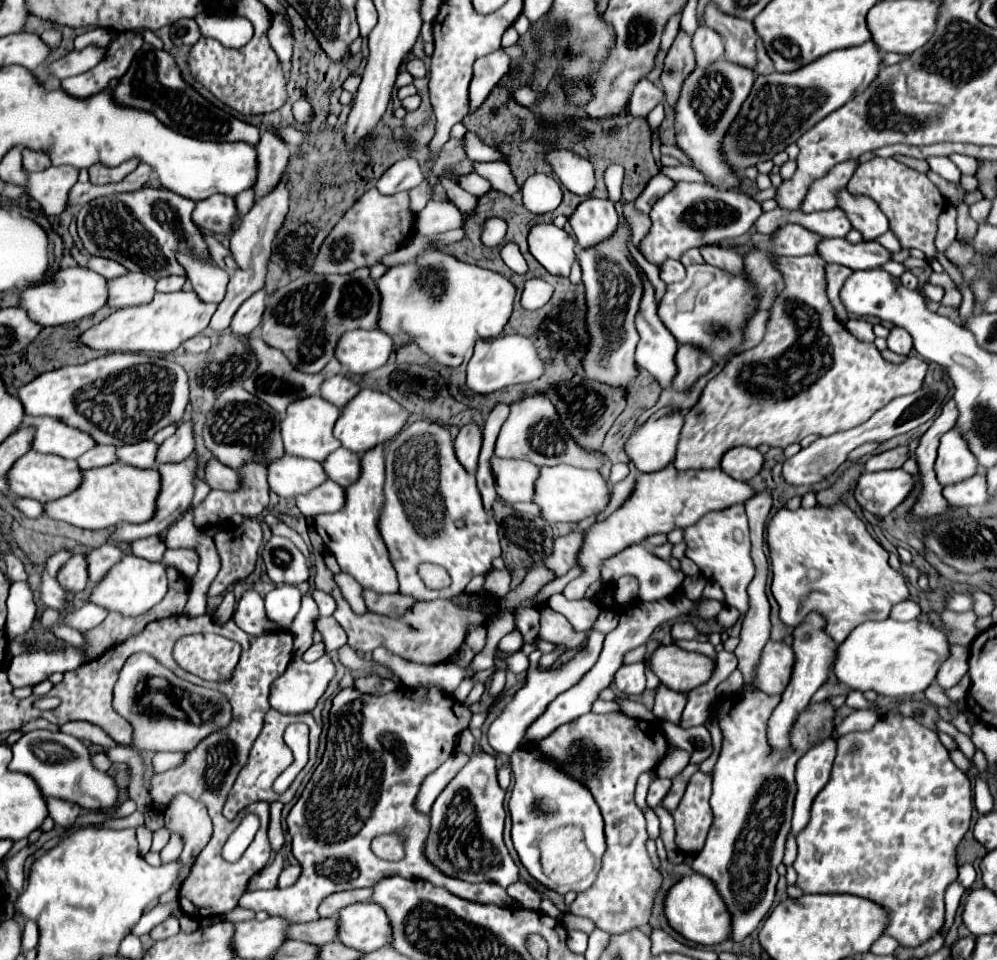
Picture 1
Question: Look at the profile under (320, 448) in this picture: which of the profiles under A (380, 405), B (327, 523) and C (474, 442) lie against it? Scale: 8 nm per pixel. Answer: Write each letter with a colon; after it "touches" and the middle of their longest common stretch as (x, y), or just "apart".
A: touches (333, 429)
B: apart
C: apart

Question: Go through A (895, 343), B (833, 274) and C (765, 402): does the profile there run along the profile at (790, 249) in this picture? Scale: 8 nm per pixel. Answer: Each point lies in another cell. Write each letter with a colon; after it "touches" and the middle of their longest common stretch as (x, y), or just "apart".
A: apart
B: apart
C: touches (796, 256)

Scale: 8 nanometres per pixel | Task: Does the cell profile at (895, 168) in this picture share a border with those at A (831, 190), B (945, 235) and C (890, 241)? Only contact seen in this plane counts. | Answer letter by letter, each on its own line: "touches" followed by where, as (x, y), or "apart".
A: touches (851, 177)
B: touches (937, 227)
C: touches (897, 237)

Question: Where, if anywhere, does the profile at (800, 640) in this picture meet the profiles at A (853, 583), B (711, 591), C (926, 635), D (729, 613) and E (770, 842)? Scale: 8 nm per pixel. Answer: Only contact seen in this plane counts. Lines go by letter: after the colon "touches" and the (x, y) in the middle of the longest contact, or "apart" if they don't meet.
A: touches (823, 626)
B: apart
C: touches (835, 653)
D: apart
E: touches (791, 731)

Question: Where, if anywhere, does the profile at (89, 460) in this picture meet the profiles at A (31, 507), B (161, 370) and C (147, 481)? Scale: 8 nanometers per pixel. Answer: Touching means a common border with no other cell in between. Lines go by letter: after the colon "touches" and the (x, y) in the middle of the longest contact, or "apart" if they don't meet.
A: apart
B: touches (109, 444)
C: touches (100, 467)

